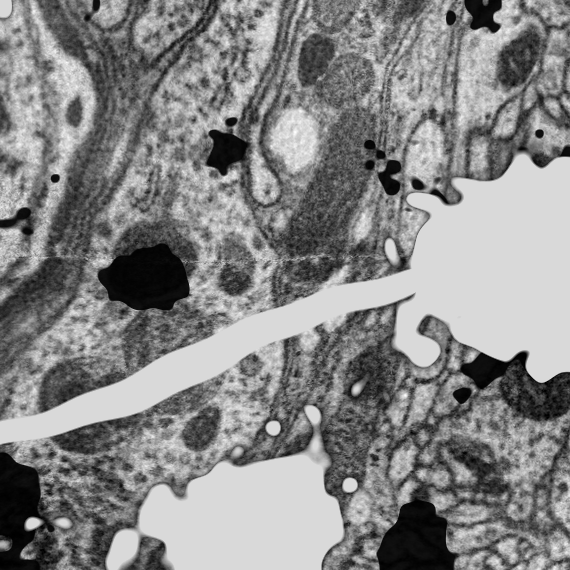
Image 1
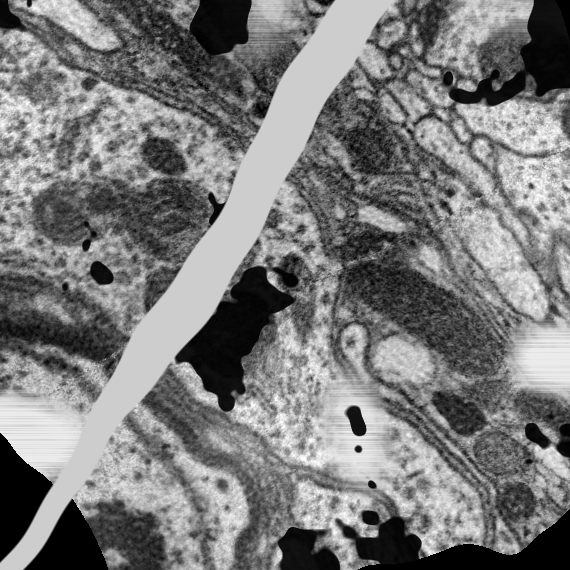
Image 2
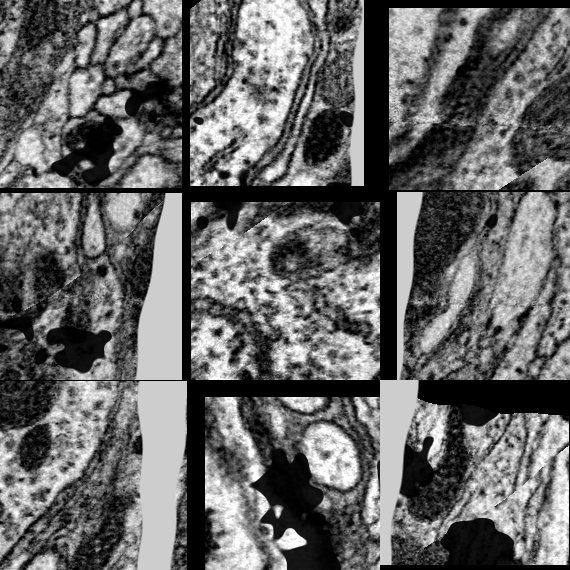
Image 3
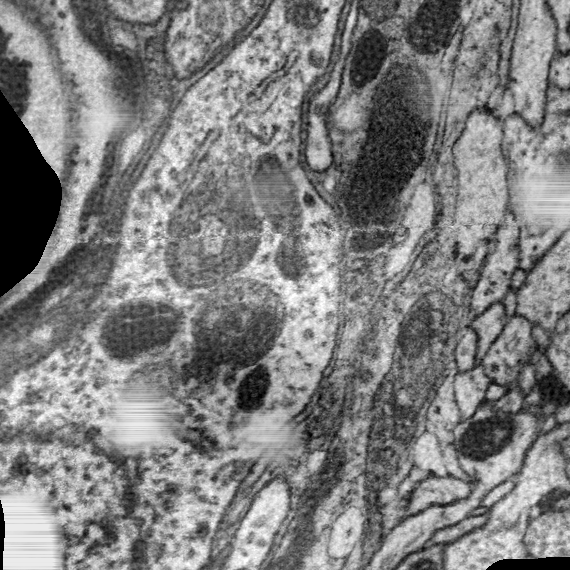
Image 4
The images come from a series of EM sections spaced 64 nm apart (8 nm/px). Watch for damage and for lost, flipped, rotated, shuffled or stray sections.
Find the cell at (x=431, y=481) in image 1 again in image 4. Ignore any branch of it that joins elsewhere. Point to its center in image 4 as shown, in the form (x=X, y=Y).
(x=514, y=401)

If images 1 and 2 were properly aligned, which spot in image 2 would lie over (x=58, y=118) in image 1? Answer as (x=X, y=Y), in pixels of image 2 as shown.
(x=208, y=492)

